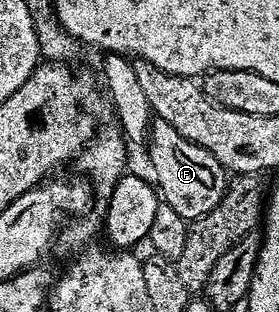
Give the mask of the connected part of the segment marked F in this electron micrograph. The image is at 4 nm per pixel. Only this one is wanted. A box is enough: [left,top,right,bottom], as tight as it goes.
[146,118,229,222]

